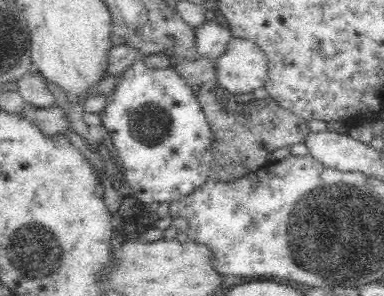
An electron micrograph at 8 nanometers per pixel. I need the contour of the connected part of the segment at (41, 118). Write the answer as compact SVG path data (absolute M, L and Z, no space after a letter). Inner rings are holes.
M26 104L25 118L31 121L47 138L64 135L71 131L71 123L67 115L55 105L45 109L36 109Z

